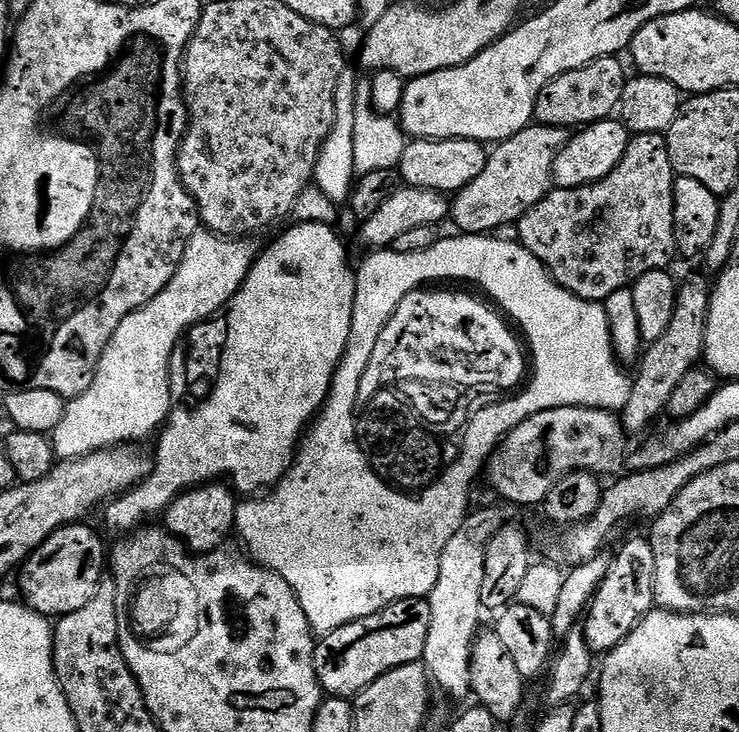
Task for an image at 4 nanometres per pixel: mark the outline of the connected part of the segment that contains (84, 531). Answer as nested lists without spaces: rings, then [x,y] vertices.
[[[84,522],[65,524],[63,528],[50,534],[50,538],[42,541],[40,547],[24,561],[22,571],[19,573],[20,592],[24,595],[21,597],[23,603],[33,608],[35,612],[41,612],[49,618],[69,616],[74,614],[74,610],[82,610],[82,606],[86,606],[86,602],[90,602],[90,598],[98,594],[98,586],[106,576],[106,548],[104,552],[104,544],[100,541],[99,534],[86,525]]]

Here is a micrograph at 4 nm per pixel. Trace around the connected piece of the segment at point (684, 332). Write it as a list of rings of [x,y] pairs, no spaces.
[[[694,274],[685,284],[679,285],[674,318],[670,318],[666,334],[643,349],[638,367],[635,369],[637,372],[634,372],[630,402],[626,402],[622,413],[623,423],[629,429],[650,427],[659,418],[660,412],[662,416],[667,409],[670,394],[674,394],[678,382],[682,382],[682,378],[686,378],[686,374],[701,363],[712,291],[710,280],[700,274]]]

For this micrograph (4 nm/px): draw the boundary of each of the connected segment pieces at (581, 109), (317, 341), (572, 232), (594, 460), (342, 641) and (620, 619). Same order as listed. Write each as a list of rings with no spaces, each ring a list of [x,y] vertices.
[[[603,56],[578,70],[570,70],[551,80],[536,99],[535,123],[583,130],[590,124],[609,119],[619,109],[626,83],[624,68],[618,61],[616,56]]]
[[[296,222],[293,225],[293,228],[286,229],[265,252],[261,251],[257,255],[255,262],[252,263],[252,269],[248,272],[248,277],[244,279],[242,286],[232,297],[226,311],[215,318],[205,320],[202,324],[197,324],[187,333],[182,347],[172,353],[172,368],[168,371],[170,390],[172,391],[172,408],[168,412],[168,418],[162,431],[159,433],[161,436],[160,441],[156,444],[156,452],[154,451],[152,473],[141,484],[129,488],[123,496],[107,505],[108,524],[114,531],[124,532],[120,534],[131,534],[137,531],[141,526],[149,523],[147,520],[151,516],[157,515],[159,517],[166,513],[180,496],[200,487],[201,484],[227,481],[237,493],[260,494],[265,490],[275,488],[292,467],[292,462],[295,460],[302,443],[302,437],[307,433],[316,417],[320,415],[324,403],[328,401],[332,383],[336,378],[336,371],[340,369],[340,364],[344,361],[352,334],[354,302],[356,301],[356,272],[353,265],[352,268],[348,265],[348,252],[344,249],[343,238],[335,232],[336,228],[332,224]]]
[[[661,133],[636,134],[628,141],[628,149],[614,170],[593,184],[581,188],[553,187],[534,210],[520,219],[519,243],[523,244],[542,266],[570,294],[583,300],[603,302],[623,288],[631,289],[638,278],[667,269],[677,255],[674,234],[674,186],[677,174],[670,162],[667,139]]]
[[[555,408],[544,410],[542,414],[531,416],[504,437],[486,465],[486,480],[492,483],[492,488],[504,500],[512,504],[543,505],[544,500],[558,486],[562,478],[572,472],[590,472],[597,477],[615,477],[623,473],[624,455],[628,452],[628,444],[624,441],[625,425],[619,415],[603,412],[601,408]]]
[[[424,598],[396,600],[390,606],[378,610],[366,618],[358,618],[338,630],[323,633],[319,637],[316,653],[314,654],[314,670],[318,674],[320,687],[332,698],[355,697],[366,686],[370,686],[378,678],[382,678],[382,674],[386,674],[398,666],[423,661],[426,638],[429,634],[430,606],[427,599]]]
[[[651,539],[632,540],[617,556],[611,557],[612,565],[600,584],[596,597],[588,606],[582,627],[584,637],[594,654],[613,652],[634,629],[653,611],[656,604],[654,594],[654,566],[656,552]]]

